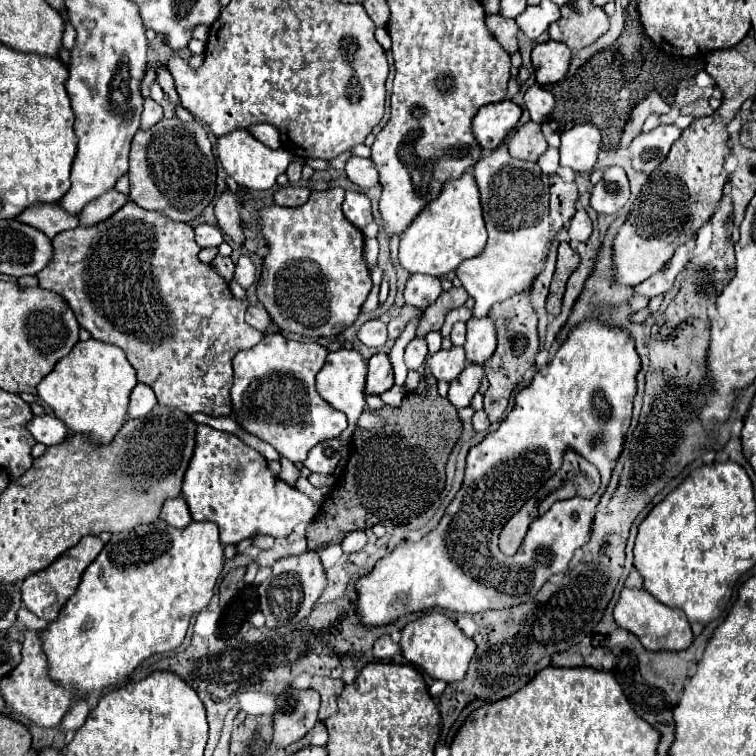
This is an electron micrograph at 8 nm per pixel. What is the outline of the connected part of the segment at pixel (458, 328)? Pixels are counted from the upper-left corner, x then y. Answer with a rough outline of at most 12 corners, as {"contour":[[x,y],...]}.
{"contour":[[465,322],[453,324],[449,338],[453,346],[465,342]]}

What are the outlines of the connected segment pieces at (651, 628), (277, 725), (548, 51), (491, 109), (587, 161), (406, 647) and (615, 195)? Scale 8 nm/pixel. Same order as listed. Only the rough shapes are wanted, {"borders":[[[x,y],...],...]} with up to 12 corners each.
{"borders":[[[623,588],[613,616],[653,652],[693,642],[685,612]],[[287,688],[277,696],[273,746],[287,748],[315,724],[321,696]],[[549,40],[533,48],[537,84],[565,76],[571,50]],[[509,100],[483,106],[471,122],[473,136],[491,152],[519,122]],[[579,124],[560,135],[561,166],[591,172],[601,132]],[[425,614],[401,652],[435,680],[459,682],[477,650],[457,624]],[[611,166],[591,192],[591,208],[615,214],[629,200],[623,168]]]}

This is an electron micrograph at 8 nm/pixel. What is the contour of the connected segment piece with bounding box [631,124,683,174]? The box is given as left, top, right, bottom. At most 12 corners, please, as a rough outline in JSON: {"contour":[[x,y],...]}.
{"contour":[[661,124],[631,142],[633,166],[651,174],[679,140]]}

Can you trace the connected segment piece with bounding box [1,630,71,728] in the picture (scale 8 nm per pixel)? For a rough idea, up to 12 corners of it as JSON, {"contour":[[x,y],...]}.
{"contour":[[35,630],[19,666],[1,680],[13,712],[55,728],[71,692],[49,678]]}

